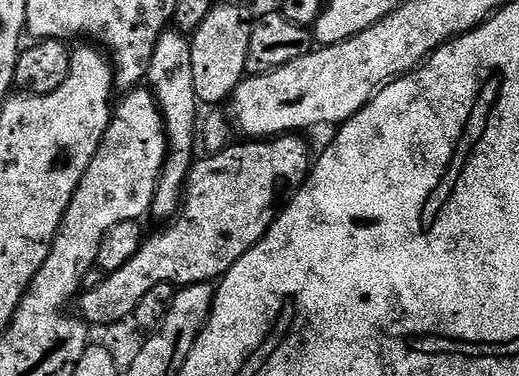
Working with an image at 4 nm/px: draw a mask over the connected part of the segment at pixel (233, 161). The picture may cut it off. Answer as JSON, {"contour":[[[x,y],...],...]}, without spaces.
{"contour":[[[296,133],[268,137],[263,141],[244,142],[248,143],[240,143],[237,147],[229,145],[223,151],[209,154],[206,159],[197,158],[193,162],[182,192],[182,202],[171,222],[161,226],[164,227],[161,231],[156,231],[153,235],[151,232],[144,244],[136,250],[134,257],[122,265],[122,269],[105,274],[98,289],[90,289],[79,296],[78,307],[80,303],[85,323],[93,328],[109,329],[124,320],[131,320],[136,314],[138,301],[142,301],[142,297],[146,297],[154,285],[171,283],[179,289],[195,283],[215,284],[272,228],[278,208],[299,191],[308,177],[308,143]]]}

